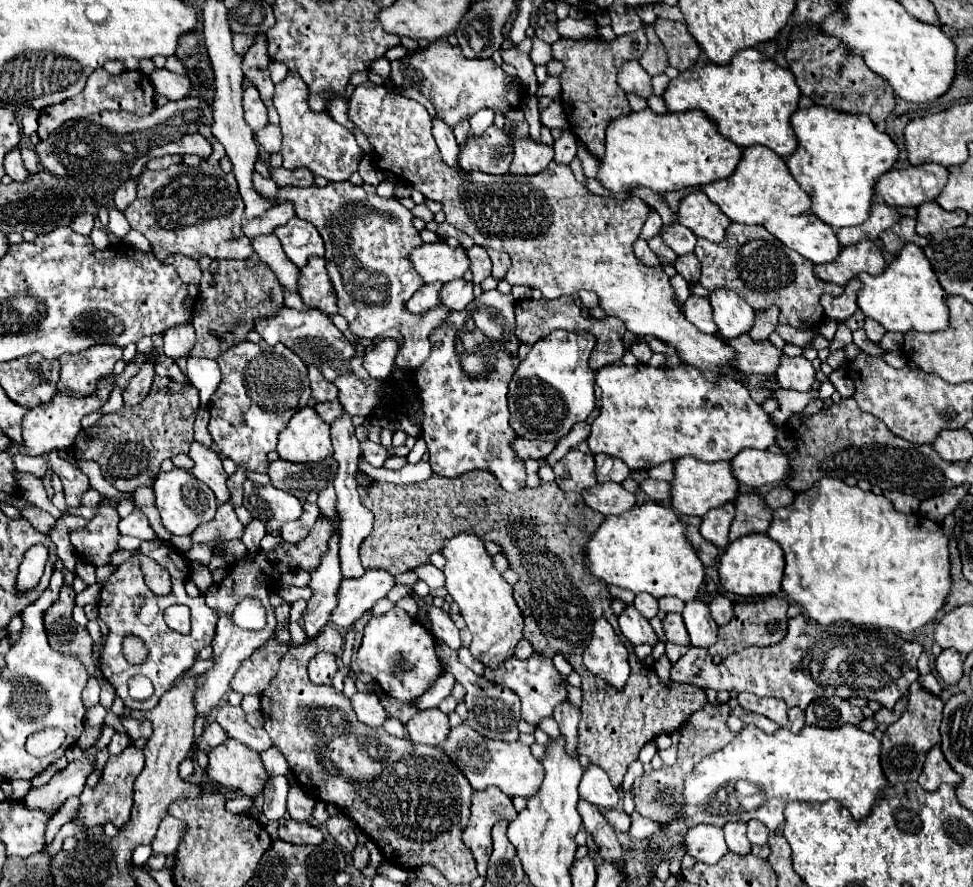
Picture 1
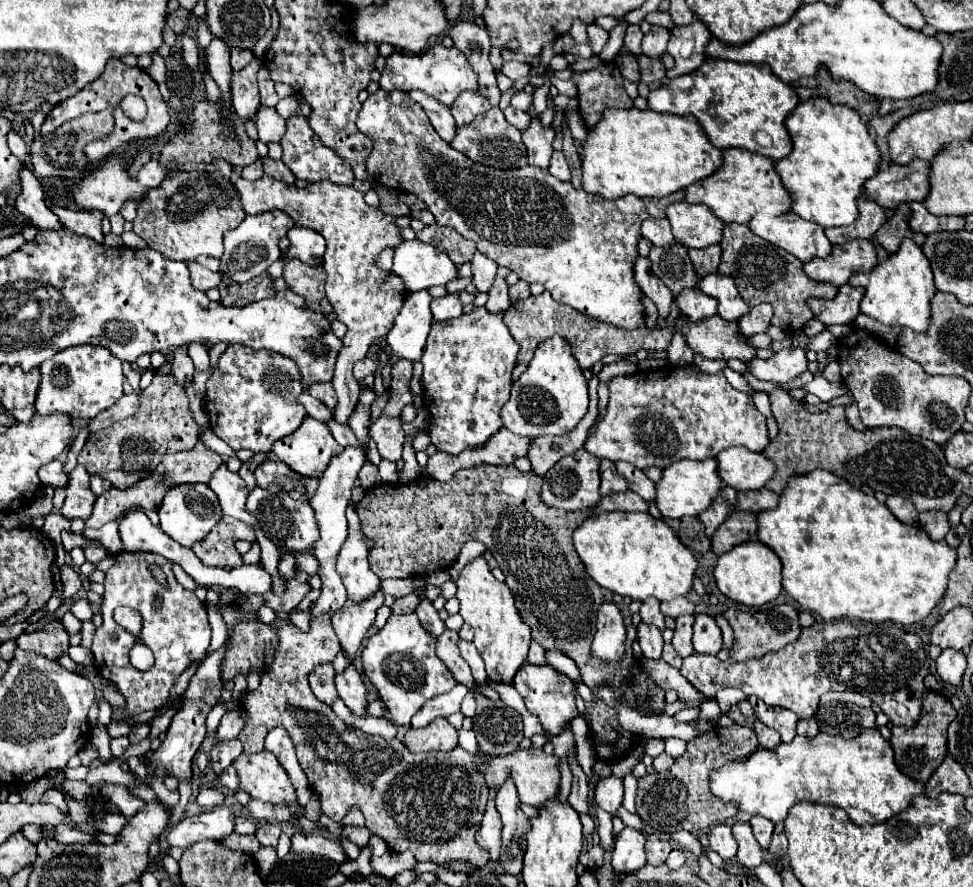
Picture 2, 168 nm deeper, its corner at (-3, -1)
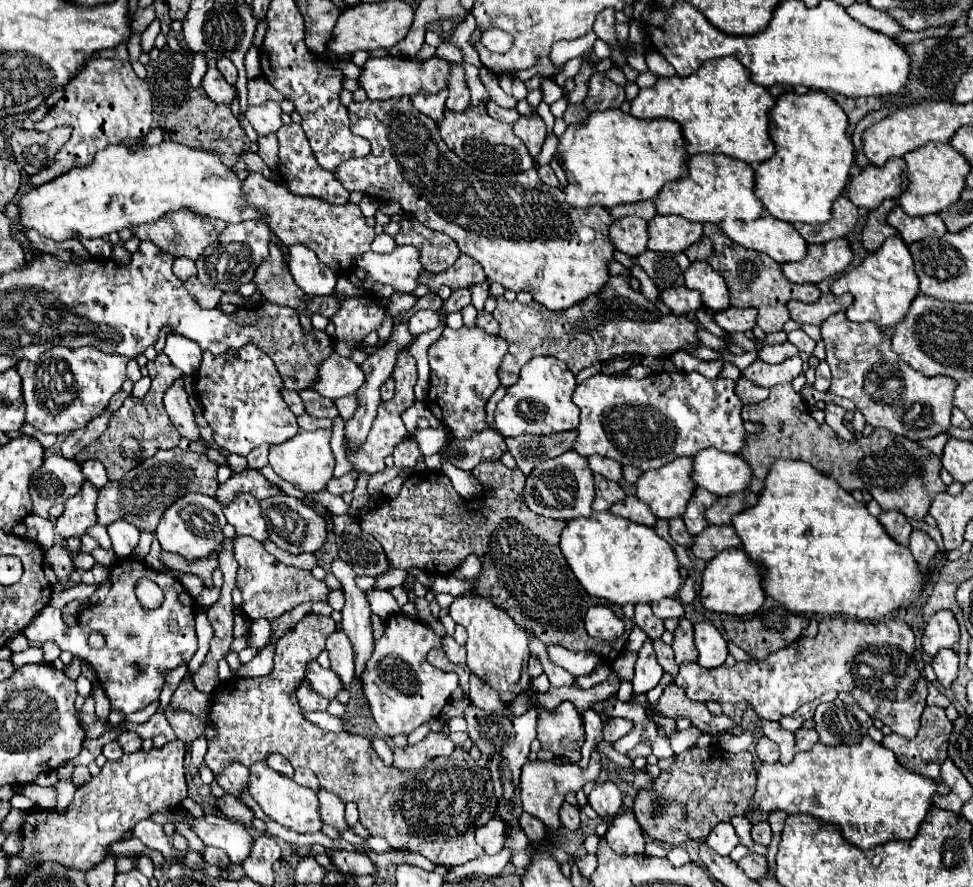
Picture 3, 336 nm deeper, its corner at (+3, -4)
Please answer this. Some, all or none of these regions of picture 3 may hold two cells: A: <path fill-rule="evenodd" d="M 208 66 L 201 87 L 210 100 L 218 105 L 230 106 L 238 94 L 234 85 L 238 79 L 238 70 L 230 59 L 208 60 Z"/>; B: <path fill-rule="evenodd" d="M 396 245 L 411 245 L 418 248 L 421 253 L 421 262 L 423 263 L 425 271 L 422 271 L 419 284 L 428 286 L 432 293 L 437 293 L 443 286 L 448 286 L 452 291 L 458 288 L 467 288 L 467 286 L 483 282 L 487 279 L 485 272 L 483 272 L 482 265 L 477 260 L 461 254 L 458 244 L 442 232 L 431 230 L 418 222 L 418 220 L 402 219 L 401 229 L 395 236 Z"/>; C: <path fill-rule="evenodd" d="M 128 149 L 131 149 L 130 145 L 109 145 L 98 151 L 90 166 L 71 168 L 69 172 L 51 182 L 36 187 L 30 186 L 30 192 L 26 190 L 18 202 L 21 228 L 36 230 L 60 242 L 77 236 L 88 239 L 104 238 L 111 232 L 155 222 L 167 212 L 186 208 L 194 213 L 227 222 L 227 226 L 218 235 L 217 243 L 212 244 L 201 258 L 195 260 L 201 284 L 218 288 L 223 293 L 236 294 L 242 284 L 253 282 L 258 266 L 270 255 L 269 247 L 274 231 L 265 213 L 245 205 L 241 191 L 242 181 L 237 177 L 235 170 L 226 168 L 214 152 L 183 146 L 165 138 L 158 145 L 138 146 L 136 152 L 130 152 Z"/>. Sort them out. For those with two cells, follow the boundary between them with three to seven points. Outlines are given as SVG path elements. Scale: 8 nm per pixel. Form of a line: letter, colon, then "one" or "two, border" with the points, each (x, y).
A: two, border (217, 61), (217, 69), (233, 85)
B: two, border (461, 254), (450, 267), (442, 271), (425, 271)
C: two, border (227, 223), (248, 218), (259, 218), (268, 223)

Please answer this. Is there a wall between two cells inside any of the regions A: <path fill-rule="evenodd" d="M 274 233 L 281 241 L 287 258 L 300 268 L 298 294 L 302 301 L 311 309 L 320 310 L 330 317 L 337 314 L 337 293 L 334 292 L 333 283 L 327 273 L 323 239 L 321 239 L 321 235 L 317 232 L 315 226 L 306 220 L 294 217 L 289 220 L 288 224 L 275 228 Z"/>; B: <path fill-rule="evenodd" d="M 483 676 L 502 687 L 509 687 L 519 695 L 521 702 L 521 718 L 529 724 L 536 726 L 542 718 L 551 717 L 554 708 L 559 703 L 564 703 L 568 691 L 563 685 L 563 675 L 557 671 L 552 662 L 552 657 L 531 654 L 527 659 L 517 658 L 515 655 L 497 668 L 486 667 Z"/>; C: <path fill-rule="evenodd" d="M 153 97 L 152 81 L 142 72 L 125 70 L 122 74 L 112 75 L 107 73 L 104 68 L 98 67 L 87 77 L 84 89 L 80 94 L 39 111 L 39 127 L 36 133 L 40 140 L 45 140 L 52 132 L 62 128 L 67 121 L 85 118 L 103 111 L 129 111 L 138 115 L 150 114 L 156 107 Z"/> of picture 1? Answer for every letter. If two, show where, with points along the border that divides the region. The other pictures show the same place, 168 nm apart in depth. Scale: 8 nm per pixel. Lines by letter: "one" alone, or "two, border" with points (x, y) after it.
A: two, border (323, 257), (316, 254), (312, 255), (300, 269)
B: one
C: one

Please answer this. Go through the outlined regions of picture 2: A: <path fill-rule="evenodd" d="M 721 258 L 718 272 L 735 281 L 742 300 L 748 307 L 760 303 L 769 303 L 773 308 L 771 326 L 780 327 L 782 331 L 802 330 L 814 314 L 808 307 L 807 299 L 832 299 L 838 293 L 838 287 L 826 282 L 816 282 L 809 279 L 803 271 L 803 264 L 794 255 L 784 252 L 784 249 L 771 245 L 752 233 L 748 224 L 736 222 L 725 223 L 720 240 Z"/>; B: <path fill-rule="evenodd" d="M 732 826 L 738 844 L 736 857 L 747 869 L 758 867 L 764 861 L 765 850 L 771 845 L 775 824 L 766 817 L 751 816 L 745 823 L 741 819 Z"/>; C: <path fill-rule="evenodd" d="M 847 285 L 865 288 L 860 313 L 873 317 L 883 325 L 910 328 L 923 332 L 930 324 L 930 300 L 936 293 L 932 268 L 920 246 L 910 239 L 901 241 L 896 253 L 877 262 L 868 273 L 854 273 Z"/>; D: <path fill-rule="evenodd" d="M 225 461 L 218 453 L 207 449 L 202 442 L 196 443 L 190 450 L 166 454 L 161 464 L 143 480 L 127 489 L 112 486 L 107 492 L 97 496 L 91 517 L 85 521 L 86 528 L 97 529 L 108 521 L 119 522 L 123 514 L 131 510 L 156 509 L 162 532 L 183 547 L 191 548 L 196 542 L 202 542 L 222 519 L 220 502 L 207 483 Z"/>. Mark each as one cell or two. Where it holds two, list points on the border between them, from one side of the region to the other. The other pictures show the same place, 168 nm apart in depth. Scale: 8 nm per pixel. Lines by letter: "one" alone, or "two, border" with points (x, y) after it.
A: one
B: two, border (748, 821), (753, 837), (764, 850)
C: one
D: two, border (206, 484), (204, 482), (179, 484), (170, 488), (164, 494), (157, 510)

